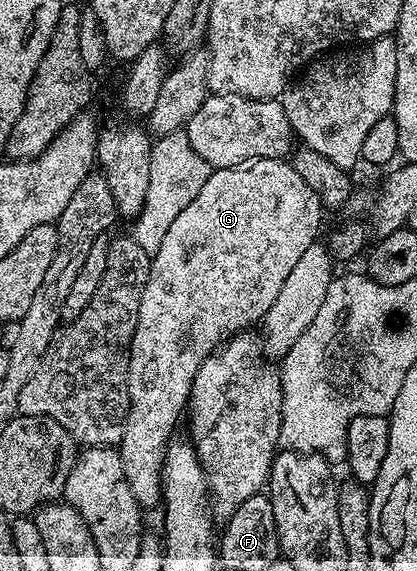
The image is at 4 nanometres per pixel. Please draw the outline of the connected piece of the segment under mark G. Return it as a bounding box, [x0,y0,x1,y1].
[116,159,324,508]

